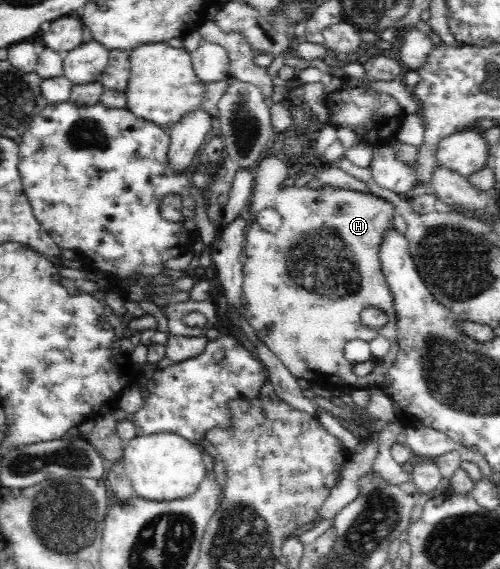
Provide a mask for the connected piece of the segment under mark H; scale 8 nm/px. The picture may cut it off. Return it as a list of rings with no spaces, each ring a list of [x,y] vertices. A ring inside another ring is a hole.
[[[266,157],[255,167],[252,193],[246,208],[248,223],[244,235],[246,241],[243,242],[243,251],[247,257],[243,265],[243,296],[246,299],[244,317],[255,329],[258,337],[267,329],[267,332],[262,334],[262,342],[308,389],[327,394],[335,393],[342,385],[351,386],[353,389],[368,389],[376,380],[382,379],[399,354],[393,297],[381,270],[379,258],[384,232],[392,226],[394,206],[388,200],[372,193],[333,186],[320,186],[317,189],[304,186],[284,187],[282,179],[278,179],[278,169],[280,173],[286,173],[280,167],[286,163],[274,159],[276,157]],[[266,207],[276,209],[281,215],[281,226],[274,234],[256,223],[257,213]],[[366,307],[383,310],[388,316],[387,323],[378,330],[364,327],[360,313]],[[378,335],[382,335],[390,343],[382,363],[376,365],[363,378],[354,377],[352,364],[344,357],[344,345],[355,339],[370,343]]]

